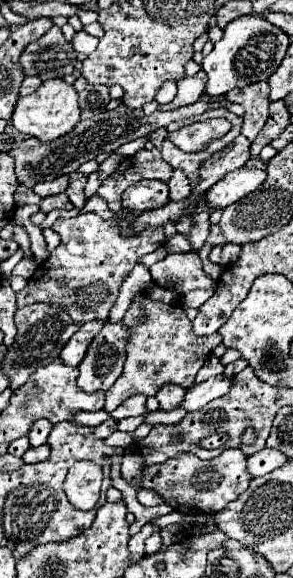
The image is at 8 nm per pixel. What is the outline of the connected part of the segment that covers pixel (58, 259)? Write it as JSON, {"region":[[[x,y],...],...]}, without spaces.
{"region":[[[81,213],[73,219],[57,219],[51,229],[61,235],[61,243],[51,251],[47,261],[37,267],[27,287],[17,293],[17,307],[25,307],[29,303],[61,305],[73,323],[105,323],[119,295],[121,283],[131,273],[135,263],[165,243],[163,229],[123,237],[117,231],[115,219],[105,221],[95,213]]]}

